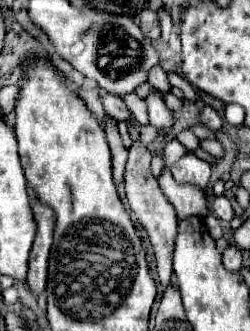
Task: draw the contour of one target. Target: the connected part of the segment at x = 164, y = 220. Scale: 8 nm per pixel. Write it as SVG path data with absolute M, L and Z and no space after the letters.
M135 141L131 145L127 167L125 167L125 191L127 191L127 201L129 201L131 211L137 215L139 223L143 225L143 229L147 231L151 239L155 259L157 259L157 275L161 281L161 289L165 291L169 283L173 281L173 251L175 251L175 239L177 239L177 215L171 203L161 193L157 179L151 173L151 157L153 155L147 151L143 143Z

